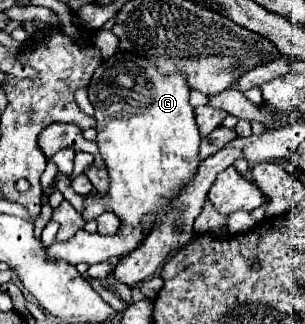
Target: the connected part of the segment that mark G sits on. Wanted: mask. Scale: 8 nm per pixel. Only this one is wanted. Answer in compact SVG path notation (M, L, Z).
M115 53L107 63L103 63L89 83L89 101L95 107L95 119L97 119L97 147L105 161L105 167L109 171L109 191L107 195L95 193L85 197L85 209L83 219L89 221L89 217L97 217L103 211L111 211L117 217L121 217L121 227L115 235L104 236L99 233L87 233L84 229L79 230L73 238L65 242L53 242L47 248L47 254L57 259L63 259L71 265L79 263L101 263L111 257L127 255L135 247L139 247L143 235L147 233L143 225L143 217L151 215L151 227L157 227L161 219L171 211L173 201L177 195L187 187L199 167L199 141L201 135L197 131L197 123L193 119L193 107L189 105L189 85L185 83L185 75L169 75L163 77L147 59L141 59L137 55L129 53Z

